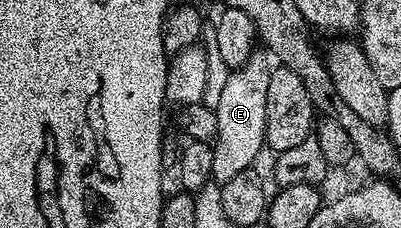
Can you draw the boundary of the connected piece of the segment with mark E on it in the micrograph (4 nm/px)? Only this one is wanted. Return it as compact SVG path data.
M252 53L242 67L235 68L227 79L217 113L217 133L213 142L213 163L211 180L222 186L237 173L249 170L260 151L265 148L267 131L268 77L271 73L265 54Z

